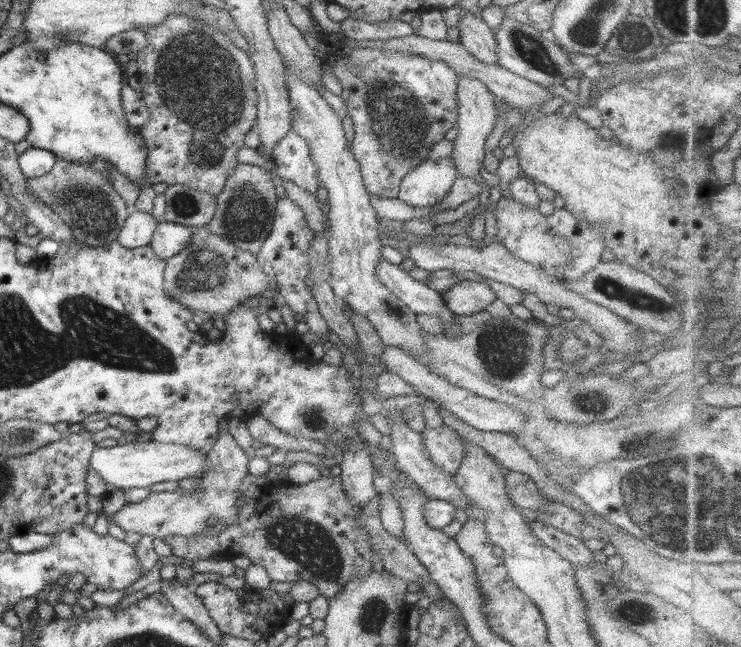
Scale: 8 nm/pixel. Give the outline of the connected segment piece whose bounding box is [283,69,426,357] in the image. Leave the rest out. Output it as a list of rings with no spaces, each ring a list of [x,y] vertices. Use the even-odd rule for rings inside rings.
[[[283,70],[290,106],[290,128],[305,140],[309,148],[315,176],[321,188],[327,190],[329,204],[329,231],[324,233],[329,256],[330,284],[338,302],[351,307],[365,317],[375,329],[383,346],[398,347],[419,357],[426,352],[422,331],[411,312],[393,293],[385,289],[375,277],[375,264],[381,256],[377,217],[366,191],[359,165],[353,158],[341,129],[341,119],[313,87],[303,83],[297,75]]]

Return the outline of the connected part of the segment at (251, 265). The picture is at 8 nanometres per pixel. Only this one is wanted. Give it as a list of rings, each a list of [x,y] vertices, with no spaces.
[[[205,226],[191,227],[191,239],[187,243],[187,247],[165,259],[165,268],[163,270],[163,291],[169,299],[177,301],[177,303],[187,308],[189,312],[201,310],[208,314],[225,314],[233,306],[237,306],[242,301],[245,302],[251,296],[261,294],[263,290],[273,290],[278,292],[277,281],[275,277],[265,274],[255,259],[255,255],[250,252],[238,249],[231,244],[225,237],[219,237],[209,232]]]

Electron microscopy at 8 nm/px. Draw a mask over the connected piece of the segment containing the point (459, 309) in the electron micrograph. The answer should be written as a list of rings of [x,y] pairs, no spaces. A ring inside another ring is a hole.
[[[460,280],[441,293],[446,307],[455,315],[469,316],[485,311],[495,295],[488,285],[476,284],[468,280]]]

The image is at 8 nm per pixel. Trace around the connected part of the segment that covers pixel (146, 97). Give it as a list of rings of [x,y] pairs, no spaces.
[[[173,14],[155,26],[135,26],[135,29],[145,33],[146,40],[145,48],[136,52],[135,76],[141,87],[140,96],[149,110],[149,119],[135,131],[147,151],[145,170],[149,182],[187,185],[212,195],[219,194],[237,163],[235,156],[243,147],[245,134],[253,129],[256,120],[257,93],[250,57],[235,48],[223,30],[203,24],[199,18]]]

